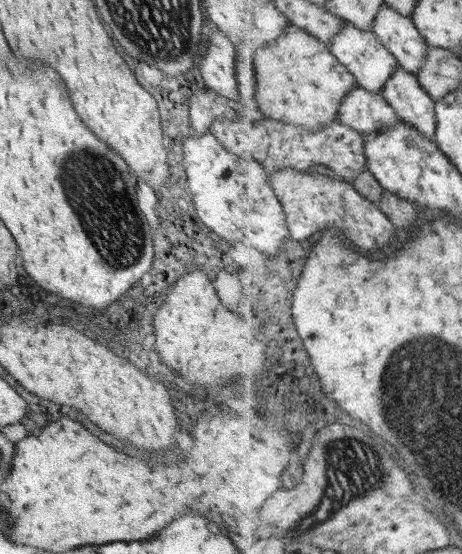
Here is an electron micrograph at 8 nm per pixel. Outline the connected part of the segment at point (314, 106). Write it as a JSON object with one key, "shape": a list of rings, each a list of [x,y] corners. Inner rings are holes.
{"shape":[[[290,24],[286,34],[272,45],[263,45],[257,51],[257,69],[251,75],[257,86],[253,111],[266,118],[283,121],[289,125],[301,125],[315,132],[323,130],[329,123],[340,118],[340,110],[345,99],[359,86],[356,75],[323,43],[304,27]]]}

